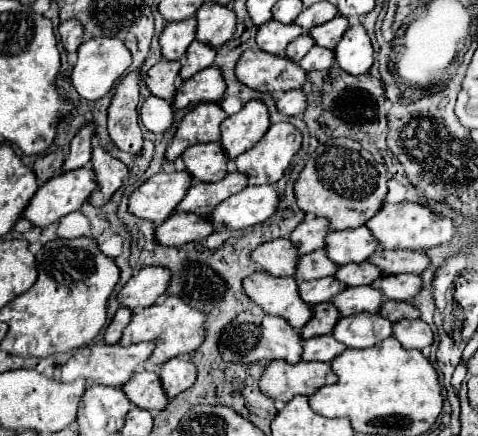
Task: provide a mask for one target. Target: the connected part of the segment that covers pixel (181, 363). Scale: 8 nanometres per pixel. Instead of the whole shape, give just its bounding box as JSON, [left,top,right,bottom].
[160,357,198,399]

